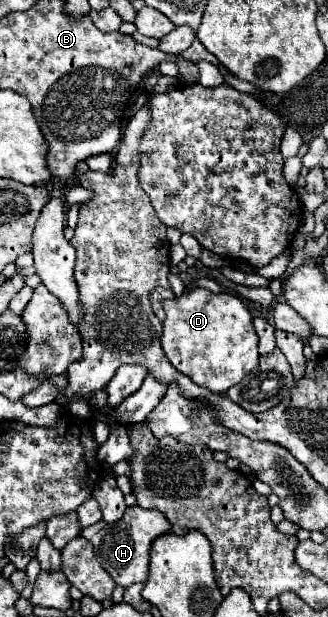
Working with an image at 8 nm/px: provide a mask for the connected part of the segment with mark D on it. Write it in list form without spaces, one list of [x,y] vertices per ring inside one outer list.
[[[195,288],[173,300],[165,300],[163,308],[167,314],[161,336],[163,352],[169,362],[197,386],[205,386],[213,394],[227,394],[231,386],[257,368],[257,334],[253,328],[253,318],[241,298]]]

